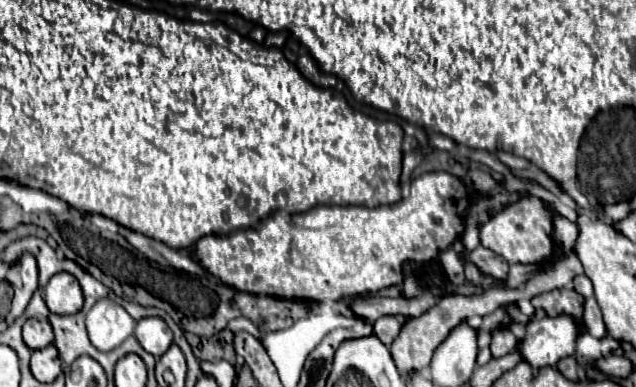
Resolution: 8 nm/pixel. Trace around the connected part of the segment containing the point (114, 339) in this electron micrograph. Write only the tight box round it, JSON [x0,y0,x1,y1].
[87,299,137,353]

